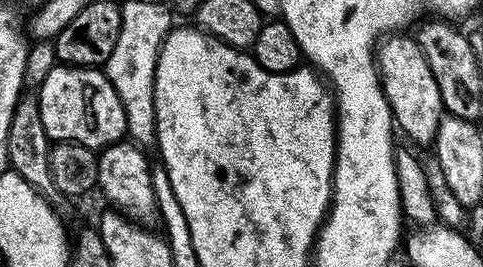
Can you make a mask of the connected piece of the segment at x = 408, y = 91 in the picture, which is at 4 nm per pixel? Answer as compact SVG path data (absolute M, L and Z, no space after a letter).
M403 32L384 37L377 46L377 69L383 95L391 105L394 125L398 129L400 126L404 136L412 138L417 145L430 147L434 143L439 122L445 117L445 111L441 104L441 91L437 89L437 80L433 80L429 60L425 60L419 43Z

